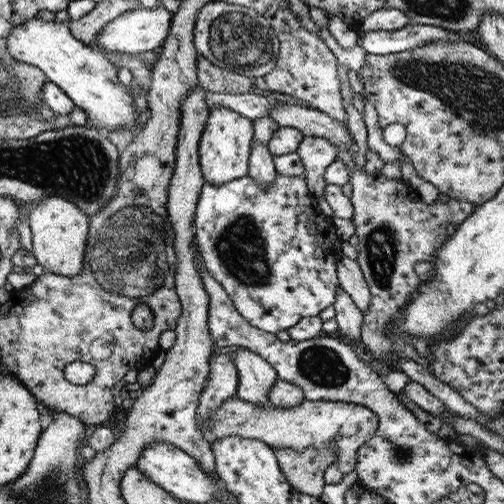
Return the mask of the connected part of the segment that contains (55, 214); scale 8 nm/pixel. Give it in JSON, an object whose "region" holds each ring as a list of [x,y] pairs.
{"region":[[[59,197],[43,199],[28,218],[32,233],[32,254],[45,273],[72,278],[84,269],[84,256],[89,235],[88,216],[79,207]]]}

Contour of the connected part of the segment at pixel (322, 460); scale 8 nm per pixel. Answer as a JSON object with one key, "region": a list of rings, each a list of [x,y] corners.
{"region":[[[274,447],[280,470],[296,491],[320,498],[324,490],[324,474],[336,460],[336,447],[330,449],[308,448],[294,451],[288,447]]]}

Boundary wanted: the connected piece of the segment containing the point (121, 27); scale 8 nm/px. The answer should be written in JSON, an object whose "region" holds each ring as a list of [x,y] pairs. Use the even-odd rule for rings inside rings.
{"region":[[[162,3],[156,4],[152,9],[136,8],[122,13],[122,15],[104,25],[95,38],[98,40],[98,44],[102,44],[106,50],[128,52],[128,54],[148,52],[148,50],[163,46],[168,31],[170,31],[172,16],[172,13]]]}

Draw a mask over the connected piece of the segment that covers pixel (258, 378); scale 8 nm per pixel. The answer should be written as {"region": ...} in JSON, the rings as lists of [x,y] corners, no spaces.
{"region":[[[250,349],[234,351],[233,354],[234,366],[238,370],[237,396],[257,406],[270,407],[268,391],[278,381],[274,366]]]}

